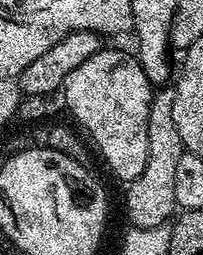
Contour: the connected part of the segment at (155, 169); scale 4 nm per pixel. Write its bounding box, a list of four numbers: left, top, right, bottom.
[124,85,184,227]

